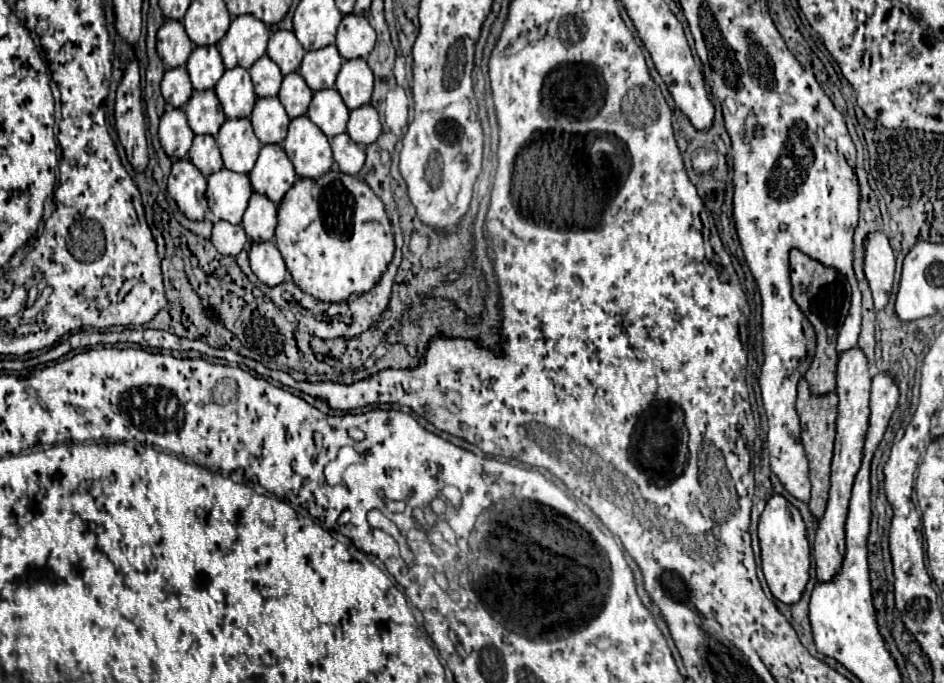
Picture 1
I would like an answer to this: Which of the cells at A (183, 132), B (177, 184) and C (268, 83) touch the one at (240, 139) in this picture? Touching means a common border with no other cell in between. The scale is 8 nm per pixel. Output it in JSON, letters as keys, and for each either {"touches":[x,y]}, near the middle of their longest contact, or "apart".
{"A":"apart","B":"apart","C":"apart"}

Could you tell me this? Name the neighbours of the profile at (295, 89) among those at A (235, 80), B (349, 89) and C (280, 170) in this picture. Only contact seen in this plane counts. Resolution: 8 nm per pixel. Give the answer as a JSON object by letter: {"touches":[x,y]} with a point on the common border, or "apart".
{"A":"apart","B":"apart","C":"apart"}

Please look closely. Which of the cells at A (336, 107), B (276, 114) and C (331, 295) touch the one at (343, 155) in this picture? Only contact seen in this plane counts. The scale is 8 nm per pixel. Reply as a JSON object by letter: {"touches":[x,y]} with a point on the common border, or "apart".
{"A":{"touches":[337,135]},"B":"apart","C":{"touches":[344,173]}}

